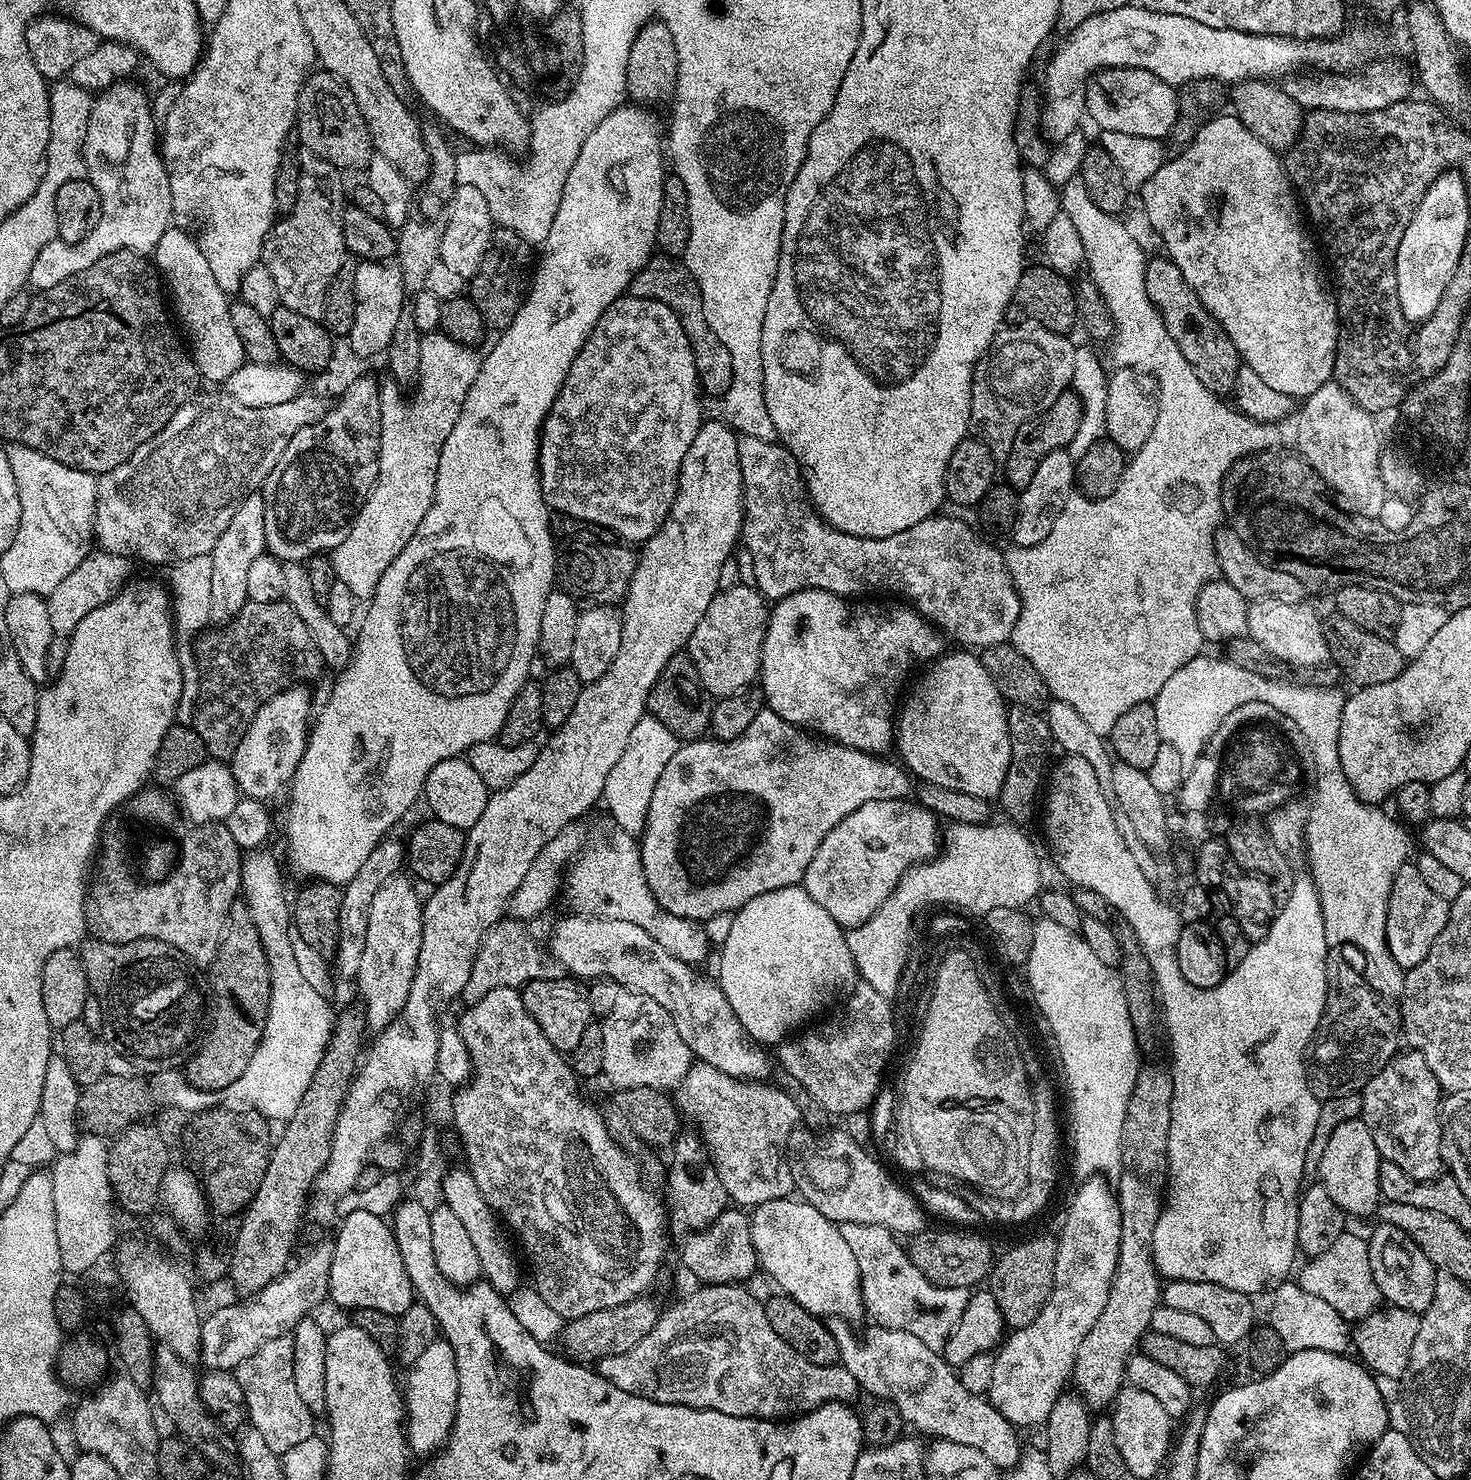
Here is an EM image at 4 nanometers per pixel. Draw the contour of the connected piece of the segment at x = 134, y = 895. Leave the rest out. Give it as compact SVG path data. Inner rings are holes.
M145 786L136 792L126 803L121 804L119 809L109 816L104 823L104 830L100 833L98 855L94 860L94 875L88 884L88 897L84 900L84 913L88 923L88 932L97 940L125 944L135 940L161 940L170 946L174 946L182 955L191 960L193 965L209 966L218 954L220 940L223 938L224 929L228 925L230 906L241 895L240 890L240 863L242 850L230 838L230 830L221 823L218 824L193 824L191 827L182 819L173 797L168 796L163 787Z

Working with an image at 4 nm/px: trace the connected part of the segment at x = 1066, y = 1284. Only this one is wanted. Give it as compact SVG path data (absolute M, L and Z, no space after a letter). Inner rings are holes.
M1100 1174L1087 1177L1081 1183L1084 1185L1073 1194L1068 1213L1064 1216L1064 1225L1058 1231L1054 1286L1050 1298L1046 1306L1042 1306L1038 1318L1034 1318L1030 1326L1015 1329L995 1353L994 1378L990 1381L986 1399L996 1407L998 1414L1002 1414L1002 1418L1006 1418L1017 1429L1048 1423L1050 1410L1054 1410L1056 1399L1065 1391L1064 1383L1069 1383L1072 1367L1078 1358L1078 1346L1082 1346L1082 1338L1090 1334L1090 1326L1098 1322L1106 1306L1106 1298L1110 1298L1110 1286L1118 1266L1118 1250L1122 1242L1122 1218L1113 1185L1104 1180L1107 1179Z

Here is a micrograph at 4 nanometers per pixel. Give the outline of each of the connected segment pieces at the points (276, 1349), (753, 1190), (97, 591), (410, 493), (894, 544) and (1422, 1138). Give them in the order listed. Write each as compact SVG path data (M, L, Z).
M291 1335L270 1338L266 1346L254 1350L246 1362L234 1369L238 1378L238 1386L242 1386L242 1394L246 1394L248 1419L251 1427L262 1434L266 1446L277 1454L286 1450L294 1450L298 1442L306 1442L314 1434L314 1417L302 1402L302 1397L294 1387L294 1342Z
M693 1063L682 1082L674 1089L674 1103L685 1117L700 1124L698 1135L708 1150L708 1157L718 1170L718 1179L726 1186L726 1194L733 1205L751 1210L771 1200L786 1200L794 1192L794 1173L786 1163L786 1149L790 1134L801 1123L800 1112L780 1087L768 1082L739 1080L709 1064Z
M93 550L88 553L88 557L82 562L78 562L78 567L66 574L66 578L47 596L48 609L50 610L50 626L53 633L58 636L71 636L72 632L90 614L90 610L98 610L109 598L116 595L121 588L129 583L133 561L127 556L110 554L103 550Z
M439 330L423 333L422 356L420 358L420 374L414 385L416 393L412 401L407 404L400 396L392 396L387 386L380 389L380 409L382 422L380 423L380 469L378 478L368 491L368 497L360 507L356 517L352 519L350 530L346 538L330 553L337 580L346 582L350 594L354 594L357 601L367 602L376 593L378 582L382 574L386 574L386 566L402 554L406 542L414 538L414 530L418 530L418 522L426 518L426 510L434 502L436 493L436 475L438 474L438 458L442 454L442 442L454 430L454 422L458 422L458 414L462 410L462 402L466 402L466 394L470 386L474 386L474 378L478 378L481 353L475 347L454 342L445 332Z
M740 436L738 439L738 466L742 470L742 486L744 487L744 521L740 527L740 540L742 548L748 551L748 556L752 559L752 576L754 587L765 601L775 602L794 594L798 590L807 588L817 588L833 592L845 598L860 598L863 592L889 592L892 596L905 596L907 603L915 607L916 611L924 617L925 620L936 625L945 637L957 640L957 645L967 646L972 650L983 650L990 646L1007 644L1011 641L1012 631L1018 622L1020 613L1020 599L1018 590L1012 581L1012 575L1008 569L1008 562L1003 551L999 552L992 543L989 542L975 527L971 528L964 520L955 520L952 516L937 514L929 516L927 520L918 522L918 526L910 526L910 530L902 530L902 534L890 534L890 538L862 538L854 534L846 534L834 526L830 526L814 511L811 500L806 498L806 489L804 486L804 473L794 454L783 444L775 441L762 442L762 438L752 438L750 436Z
M1401 1051L1392 1057L1392 1061L1362 1090L1362 1110L1360 1116L1364 1124L1374 1134L1374 1146L1378 1146L1381 1160L1394 1162L1398 1170L1406 1170L1406 1174L1415 1180L1435 1180L1445 1171L1444 1158L1440 1154L1440 1106L1442 1089L1438 1078L1426 1066L1426 1058L1420 1052Z

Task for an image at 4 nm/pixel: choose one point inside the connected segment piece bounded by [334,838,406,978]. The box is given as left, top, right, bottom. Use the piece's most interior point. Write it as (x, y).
(385, 861)

